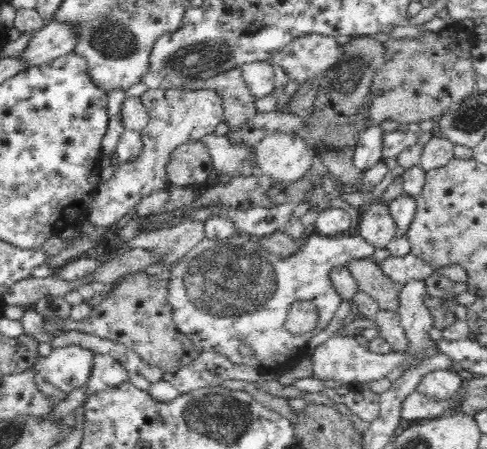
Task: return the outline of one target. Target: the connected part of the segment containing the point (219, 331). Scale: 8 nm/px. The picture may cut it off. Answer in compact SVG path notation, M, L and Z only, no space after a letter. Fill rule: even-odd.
M357 232L354 235L345 234L339 236L320 236L319 234L310 235L310 237L306 239L306 243L303 245L300 244L300 247L297 248L292 255L286 257L286 259L282 259L279 256L273 255L272 253L264 250L260 244L256 243L256 241L252 241L251 237L245 234L233 236L229 239L224 239L223 241L204 239L201 243L196 244L196 247L194 247L184 259L179 260L176 266L173 267L169 273L170 281L168 287L168 299L170 306L172 306L174 322L176 323L178 330L181 333L184 333L195 344L195 347L198 348L198 350L202 352L214 350L220 354L227 355L228 358L230 358L234 363L248 364L252 367L259 368L262 372L275 372L278 374L282 371L282 369L288 369L288 367L296 365L296 357L307 353L306 349L309 340L319 335L320 332L328 327L331 320L334 319L334 314L340 305L341 297L333 288L332 282L328 277L328 273L334 269L334 267L344 267L346 263L348 263L348 261L352 261L352 259L372 258L375 249L377 248L374 244L369 243L366 239L363 239ZM296 301L312 301L312 303L314 303L314 307L316 307L316 313L318 313L314 329L310 329L310 331L306 331L306 333L302 333L302 335L294 335L294 333L290 333L290 331L284 327L288 319L290 305L292 305L292 303L296 303Z

